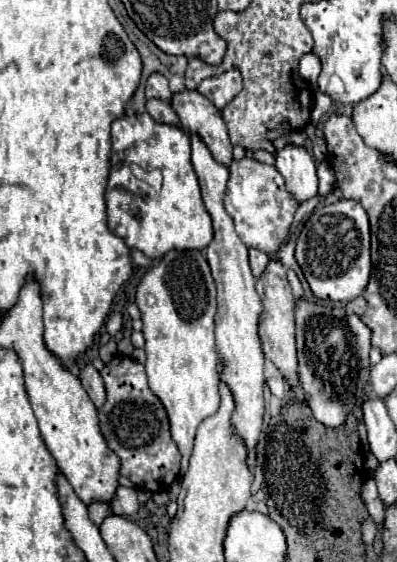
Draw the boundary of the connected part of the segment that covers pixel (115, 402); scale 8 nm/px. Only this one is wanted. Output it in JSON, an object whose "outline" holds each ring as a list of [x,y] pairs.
{"outline":[[[118,355],[104,367],[102,381],[106,401],[98,409],[98,421],[108,447],[120,459],[120,475],[128,477],[138,489],[150,493],[166,491],[180,471],[180,451],[172,443],[164,405],[148,387],[144,365]]]}

